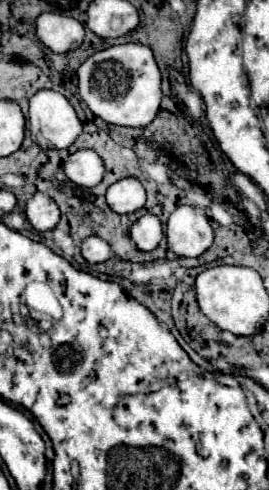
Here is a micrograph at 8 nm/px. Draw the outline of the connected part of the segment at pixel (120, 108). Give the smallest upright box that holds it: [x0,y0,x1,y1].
[77,43,163,127]

